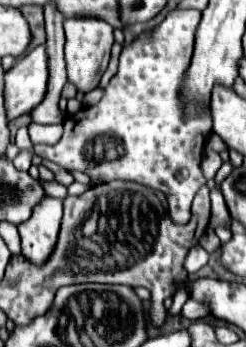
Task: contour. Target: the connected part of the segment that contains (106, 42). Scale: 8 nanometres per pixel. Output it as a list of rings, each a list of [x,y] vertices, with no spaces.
[[[73,16],[65,18],[65,62],[69,82],[77,86],[81,92],[89,92],[99,86],[99,80],[109,64],[109,54],[113,46],[113,26],[95,16]]]

